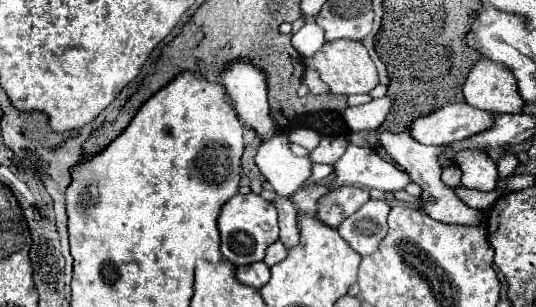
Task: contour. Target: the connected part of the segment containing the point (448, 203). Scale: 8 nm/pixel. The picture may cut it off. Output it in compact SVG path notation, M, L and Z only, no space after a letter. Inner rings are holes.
M359 131L359 133L351 133L349 141L353 145L361 145L361 147L373 147L373 145L383 145L385 151L391 155L391 159L395 163L399 163L409 175L411 179L421 185L421 209L431 217L437 219L441 223L447 225L465 225L465 227L485 227L485 219L483 219L483 211L481 209L471 209L469 205L465 205L451 187L447 187L441 181L441 165L439 165L439 155L443 151L443 147L437 145L423 145L419 141L415 141L411 137L411 133L379 133L379 131Z

